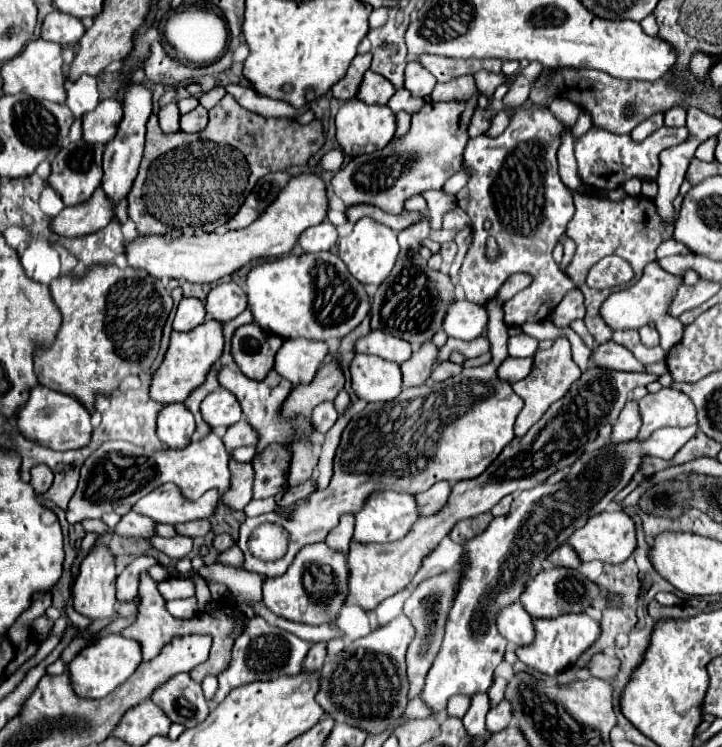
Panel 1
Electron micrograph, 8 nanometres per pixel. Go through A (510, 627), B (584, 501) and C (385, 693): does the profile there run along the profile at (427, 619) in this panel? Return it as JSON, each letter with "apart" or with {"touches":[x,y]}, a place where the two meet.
{"A":"apart","B":{"touches":[444,625]},"C":{"touches":[406,652]}}

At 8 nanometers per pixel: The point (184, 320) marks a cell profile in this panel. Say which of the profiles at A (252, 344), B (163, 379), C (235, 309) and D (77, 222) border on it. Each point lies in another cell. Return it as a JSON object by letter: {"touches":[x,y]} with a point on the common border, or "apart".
{"A":"apart","B":{"touches":[192,328]},"C":{"touches":[205,309]},"D":"apart"}

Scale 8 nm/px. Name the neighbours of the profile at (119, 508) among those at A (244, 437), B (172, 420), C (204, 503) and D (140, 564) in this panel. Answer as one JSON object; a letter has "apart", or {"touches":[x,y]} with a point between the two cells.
{"A":{"touches":[224,445]},"B":{"touches":[177,449]},"C":{"touches":[184,496]},"D":"apart"}

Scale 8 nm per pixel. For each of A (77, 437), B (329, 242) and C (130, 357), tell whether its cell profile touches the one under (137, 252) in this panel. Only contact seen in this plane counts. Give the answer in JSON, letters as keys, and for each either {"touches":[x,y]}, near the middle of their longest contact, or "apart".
{"A":"apart","B":{"touches":[308,228]},"C":{"touches":[146,272]}}

